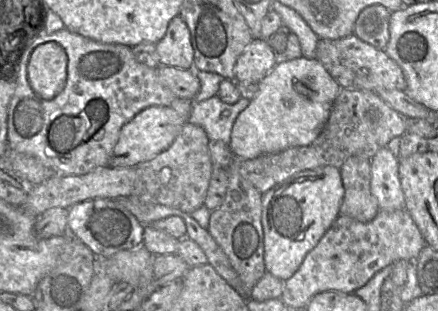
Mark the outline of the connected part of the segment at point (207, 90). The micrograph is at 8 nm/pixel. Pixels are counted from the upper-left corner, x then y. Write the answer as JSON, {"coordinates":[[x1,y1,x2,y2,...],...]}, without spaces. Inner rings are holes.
{"coordinates":[[196,71,196,75,200,90,192,100,188,122,201,126,209,140,221,140,229,145,233,124,250,100,241,97,233,104,225,103,217,95,224,77,206,71]]}

